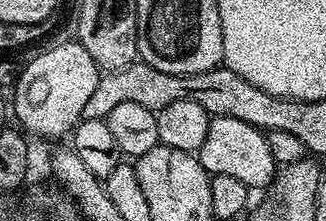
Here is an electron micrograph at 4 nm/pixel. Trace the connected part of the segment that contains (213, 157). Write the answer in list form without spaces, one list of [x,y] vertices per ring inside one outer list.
[[[232,116],[211,117],[208,136],[204,136],[204,144],[200,144],[196,157],[210,175],[236,176],[240,184],[251,188],[269,187],[276,173],[269,137],[252,124],[244,120],[236,120]]]

